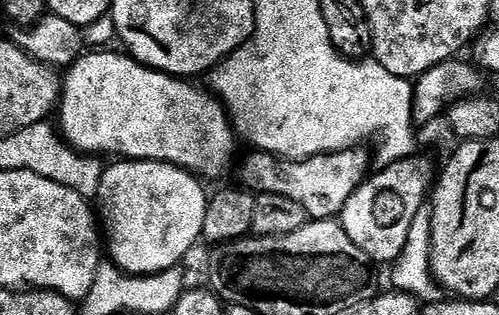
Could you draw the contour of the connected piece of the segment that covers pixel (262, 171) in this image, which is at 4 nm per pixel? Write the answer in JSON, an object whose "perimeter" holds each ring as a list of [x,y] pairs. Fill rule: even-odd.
{"perimeter":[[[363,146],[347,147],[344,151],[331,151],[329,155],[315,155],[309,159],[286,159],[280,165],[285,168],[272,167],[274,156],[268,151],[256,151],[241,165],[239,182],[253,193],[262,191],[278,193],[282,197],[290,197],[292,201],[298,201],[298,205],[306,209],[309,220],[336,219],[337,208],[350,201],[350,197],[364,184],[364,180],[370,174],[368,168],[370,155],[364,150]],[[311,187],[320,191],[320,199],[312,196]]]}

